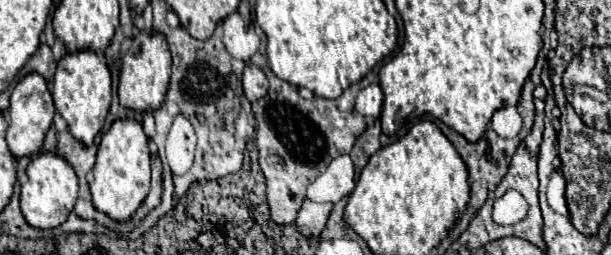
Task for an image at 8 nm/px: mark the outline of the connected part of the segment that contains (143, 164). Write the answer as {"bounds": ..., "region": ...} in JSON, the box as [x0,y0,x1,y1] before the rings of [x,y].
{"bounds":[91,120,151,222],"region":[[[135,120],[113,122],[109,132],[103,134],[97,150],[97,162],[93,168],[93,182],[91,182],[93,208],[117,222],[127,222],[149,194],[149,180],[151,180],[149,166],[151,166],[149,140],[143,132],[143,126]]]}

